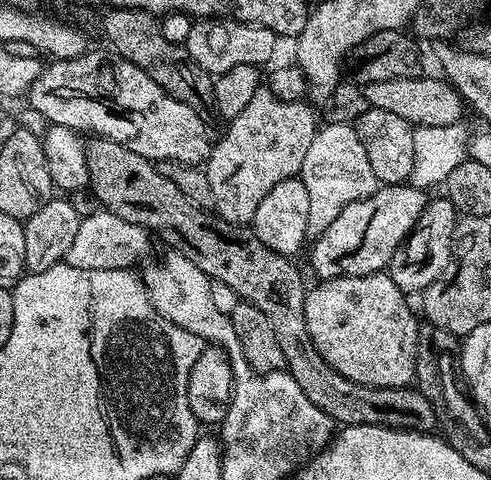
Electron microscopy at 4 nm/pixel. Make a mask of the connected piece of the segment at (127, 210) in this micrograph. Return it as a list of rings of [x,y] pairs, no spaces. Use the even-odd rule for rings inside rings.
[[[97,136],[91,137],[85,143],[88,168],[90,172],[89,189],[92,194],[99,199],[101,205],[106,210],[120,216],[124,221],[139,225],[140,228],[149,231],[151,235],[163,238],[167,247],[180,251],[188,260],[196,264],[213,281],[222,281],[238,294],[239,299],[250,302],[272,323],[272,332],[276,335],[276,344],[280,344],[280,352],[284,352],[286,361],[286,373],[300,384],[304,396],[320,408],[320,412],[328,412],[328,416],[336,424],[342,426],[359,426],[360,424],[372,424],[373,426],[383,426],[384,428],[396,428],[397,430],[421,430],[430,432],[435,429],[438,417],[428,404],[425,395],[417,390],[413,385],[401,386],[400,388],[376,388],[375,386],[365,386],[356,384],[332,369],[320,356],[320,352],[312,344],[312,336],[308,332],[308,320],[304,320],[304,300],[308,289],[307,283],[302,283],[302,274],[293,266],[291,259],[280,252],[272,252],[264,240],[256,237],[253,229],[249,225],[236,222],[226,222],[218,217],[217,213],[201,210],[172,180],[165,176],[160,176],[157,165],[149,158],[140,156],[132,152],[124,144],[116,144],[107,138]]]

